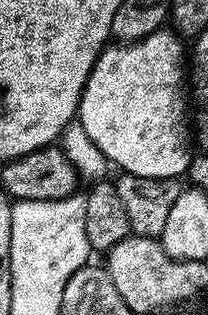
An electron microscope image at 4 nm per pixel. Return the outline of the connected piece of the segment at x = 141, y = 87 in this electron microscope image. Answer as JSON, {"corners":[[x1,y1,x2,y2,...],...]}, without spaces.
{"corners":[[159,29,142,39,122,41,114,45,118,47,113,47,113,45,103,47,102,52,98,55,98,60,94,62,93,69,90,70,90,76,82,90,82,99,78,102,76,119,77,122,82,122,87,137,98,146,98,151,104,158,111,159,116,166,122,167,118,169,128,175,156,177,157,179,178,179,187,174,192,158,192,151,186,148,186,131,188,135,188,55,187,52,182,52,181,41,183,42,183,40,173,30,170,30,171,32,166,30]]}

